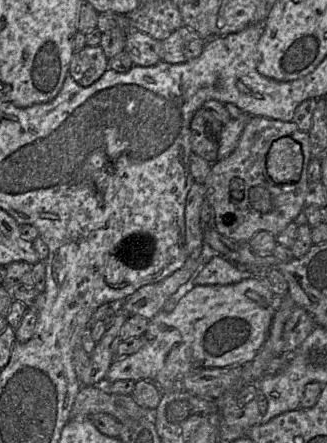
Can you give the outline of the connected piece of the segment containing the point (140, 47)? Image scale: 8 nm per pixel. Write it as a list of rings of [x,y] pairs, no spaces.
[[[131,29],[126,36],[125,52],[134,65],[153,66],[161,61],[161,41]]]

